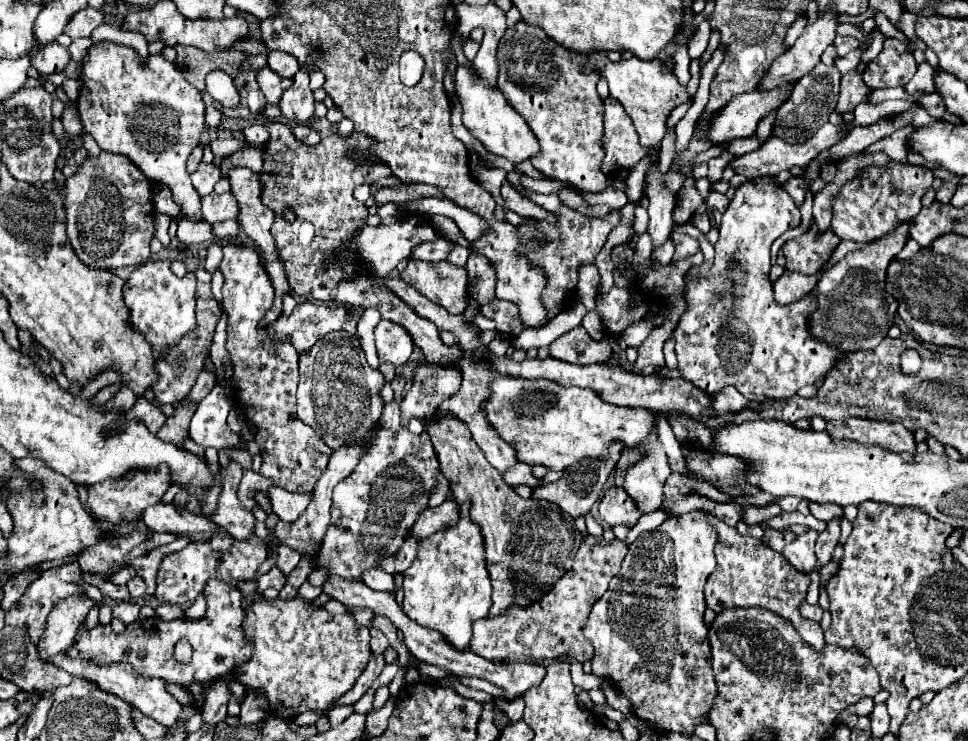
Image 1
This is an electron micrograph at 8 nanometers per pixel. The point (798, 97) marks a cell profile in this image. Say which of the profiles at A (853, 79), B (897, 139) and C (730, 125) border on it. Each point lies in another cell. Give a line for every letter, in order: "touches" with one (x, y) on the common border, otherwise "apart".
A: touches (839, 92)
B: apart
C: touches (789, 95)

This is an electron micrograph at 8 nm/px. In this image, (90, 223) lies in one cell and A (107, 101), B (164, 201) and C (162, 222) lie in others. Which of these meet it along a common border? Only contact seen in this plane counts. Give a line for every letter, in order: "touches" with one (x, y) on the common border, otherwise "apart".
A: touches (132, 162)
B: touches (153, 202)
C: touches (154, 224)

